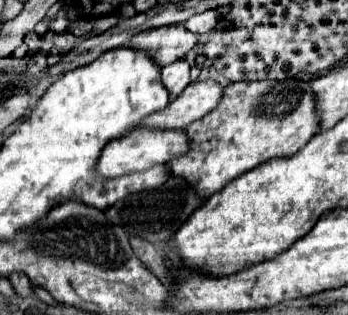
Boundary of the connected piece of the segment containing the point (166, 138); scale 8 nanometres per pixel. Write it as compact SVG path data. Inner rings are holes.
M137 127L137 129L131 129L129 133L121 135L119 139L113 139L113 143L109 141L105 145L105 149L99 155L95 173L101 175L103 179L115 179L119 175L145 171L145 169L151 169L155 165L167 165L169 159L183 155L185 151L189 151L189 139L185 139L185 133L181 129L159 131L159 129Z

